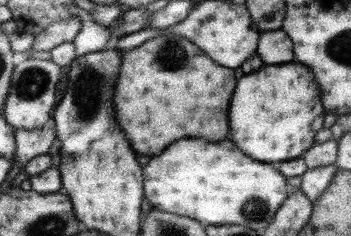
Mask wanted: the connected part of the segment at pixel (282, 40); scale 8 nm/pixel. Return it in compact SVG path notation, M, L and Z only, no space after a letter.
M282 29L263 31L259 44L258 56L265 64L288 64L295 60L294 43Z

